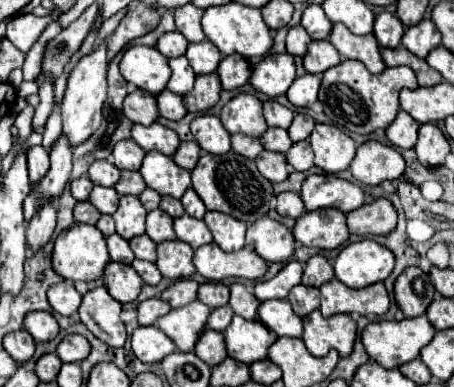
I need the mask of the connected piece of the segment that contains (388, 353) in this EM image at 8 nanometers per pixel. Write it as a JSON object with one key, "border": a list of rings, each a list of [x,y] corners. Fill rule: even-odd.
{"border":[[[424,314],[418,316],[418,318],[404,318],[402,322],[396,322],[396,320],[386,322],[386,320],[382,320],[382,322],[372,322],[372,324],[368,324],[364,328],[362,344],[364,344],[368,356],[374,362],[378,362],[384,368],[398,368],[400,364],[418,358],[420,348],[426,346],[432,340],[434,332],[436,332],[434,326],[430,324],[430,320]]]}

